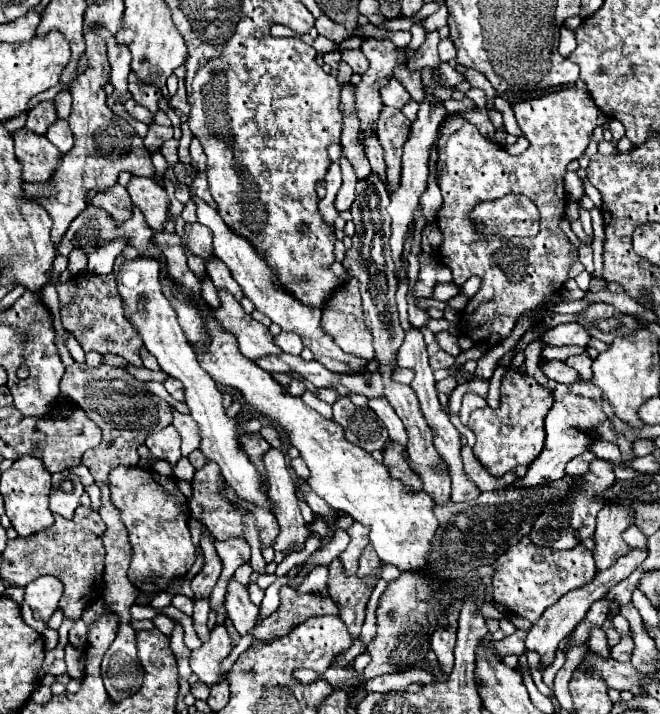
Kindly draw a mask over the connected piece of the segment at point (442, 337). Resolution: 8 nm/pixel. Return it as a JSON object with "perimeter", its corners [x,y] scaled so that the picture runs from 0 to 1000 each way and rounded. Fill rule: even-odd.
{"perimeter":[[[679,462],[664,465],[664,468],[661,468],[661,479],[667,482],[667,487],[670,487],[673,493],[679,493],[679,496],[688,499],[688,501],[697,496],[697,487],[694,487],[694,479],[691,479],[691,471],[682,468]]]}

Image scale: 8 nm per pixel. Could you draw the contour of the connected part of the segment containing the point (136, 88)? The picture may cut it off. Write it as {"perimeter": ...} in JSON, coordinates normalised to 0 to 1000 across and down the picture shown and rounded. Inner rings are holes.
{"perimeter":[[[197,104],[197,106],[194,106],[194,126],[197,126],[200,137],[203,137],[209,146],[215,146],[218,151],[224,151],[230,160],[239,160],[239,157],[242,157],[239,143],[242,143],[245,132],[242,132],[239,123],[233,123],[233,120],[218,120],[218,118],[209,115],[206,104]]]}

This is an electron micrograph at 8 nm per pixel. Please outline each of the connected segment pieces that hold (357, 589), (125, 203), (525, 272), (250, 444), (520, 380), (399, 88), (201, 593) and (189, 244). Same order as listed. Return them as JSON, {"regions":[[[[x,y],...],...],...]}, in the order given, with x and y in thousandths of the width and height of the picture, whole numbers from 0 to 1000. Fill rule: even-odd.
{"regions":[[[[515,782],[503,784],[497,793],[497,832],[515,849],[515,866],[527,877],[533,894],[542,894],[545,880],[552,874],[555,843],[582,798],[582,787],[570,798],[570,804],[545,810],[542,804],[524,804]]],[[[176,258],[173,263],[167,263],[155,272],[145,272],[145,277],[139,277],[139,286],[158,291],[161,297],[167,297],[167,303],[176,303],[179,308],[188,308],[191,291],[200,289],[191,263],[182,258]]],[[[855,120],[818,137],[788,140],[776,151],[788,182],[803,199],[803,207],[788,218],[773,218],[694,157],[679,160],[667,176],[661,249],[673,286],[661,303],[661,314],[673,336],[664,359],[685,378],[691,401],[700,401],[715,387],[730,389],[727,406],[700,434],[700,443],[726,445],[697,445],[697,462],[715,479],[739,479],[745,465],[764,476],[794,437],[824,431],[836,412],[845,412],[861,392],[864,373],[876,367],[876,350],[848,319],[858,291],[858,232],[888,210],[897,182],[921,171],[921,162],[903,151],[891,129],[873,120]],[[767,272],[794,272],[812,286],[818,294],[818,328],[809,333],[739,331],[712,308],[712,294],[721,286]]],[[[364,608],[364,622],[367,622],[370,633],[379,639],[379,644],[388,650],[391,661],[397,664],[397,672],[403,672],[403,661],[400,661],[400,650],[397,650],[397,644],[394,644],[394,639],[406,630],[409,622],[406,622],[394,608],[382,608],[382,611]]],[[[767,521],[761,529],[761,563],[748,571],[727,571],[712,580],[709,599],[721,608],[718,639],[739,655],[742,667],[761,669],[767,661],[782,658],[782,653],[800,653],[824,627],[824,583],[839,566],[839,555],[830,543],[815,538],[809,527],[788,521]]],[[[594,109],[594,112],[588,112],[588,118],[582,123],[576,123],[576,137],[579,137],[582,148],[609,151],[621,140],[621,132],[600,109]]],[[[309,739],[306,751],[303,751],[303,768],[306,768],[306,776],[309,776],[309,793],[306,798],[291,810],[288,815],[288,824],[294,829],[294,838],[303,840],[303,838],[315,838],[333,801],[336,801],[336,787],[333,787],[333,779],[324,768],[324,751]]],[[[300,311],[279,314],[279,328],[282,328],[282,347],[294,359],[303,359],[312,367],[318,361],[324,361],[324,353],[321,353],[321,328],[315,325],[315,319],[309,319]]]]}

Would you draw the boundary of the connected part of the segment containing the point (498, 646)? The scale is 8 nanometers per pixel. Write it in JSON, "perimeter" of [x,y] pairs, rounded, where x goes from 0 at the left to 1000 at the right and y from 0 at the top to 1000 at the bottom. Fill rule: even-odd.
{"perimeter":[[[782,882],[776,891],[767,891],[767,894],[755,896],[755,899],[748,899],[748,910],[752,910],[752,916],[755,916],[758,922],[761,922],[761,919],[770,919],[770,916],[788,919],[788,916],[794,916],[797,912],[795,896],[797,885]]]}

